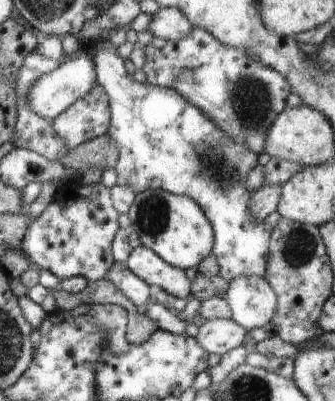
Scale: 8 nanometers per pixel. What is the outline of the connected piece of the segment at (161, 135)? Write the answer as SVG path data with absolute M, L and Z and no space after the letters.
M105 36L105 38L99 38L95 40L91 45L91 49L94 50L94 55L90 55L94 62L94 71L96 72L96 82L102 86L102 89L106 92L107 100L109 101L110 108L110 125L108 134L115 142L116 148L119 150L119 158L114 168L117 171L117 184L128 186L131 190L134 190L134 194L143 192L149 189L161 189L174 195L185 195L192 198L200 207L204 210L205 216L209 219L211 226L214 230L214 243L212 246L212 253L217 259L219 264L219 273L217 276L223 278L225 282L231 283L235 278L245 275L257 275L258 277L264 277L267 268L268 248L272 233L272 226L263 223L256 223L249 214L248 202L251 198L251 193L245 188L245 177L249 174L249 171L258 163L258 156L251 151L245 145L236 143L228 137L219 127L216 127L210 118L207 118L196 106L193 106L190 102L187 102L176 90L171 88L165 88L155 86L149 83L139 83L133 79L133 75L130 75L125 70L123 59L118 53L118 48Z

